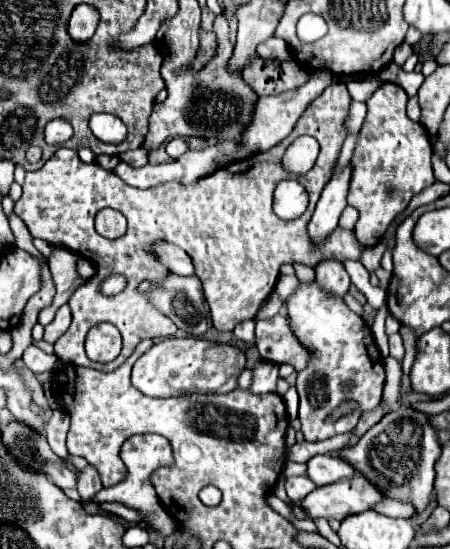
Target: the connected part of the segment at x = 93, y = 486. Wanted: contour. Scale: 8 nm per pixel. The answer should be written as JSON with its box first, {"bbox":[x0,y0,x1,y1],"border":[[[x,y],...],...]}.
{"bbox":[78,466,102,502],"border":[[[88,466],[86,470],[82,470],[80,480],[78,480],[78,492],[80,492],[82,500],[90,502],[100,490],[102,490],[102,482],[100,482],[100,476],[94,470],[94,466]]]}

